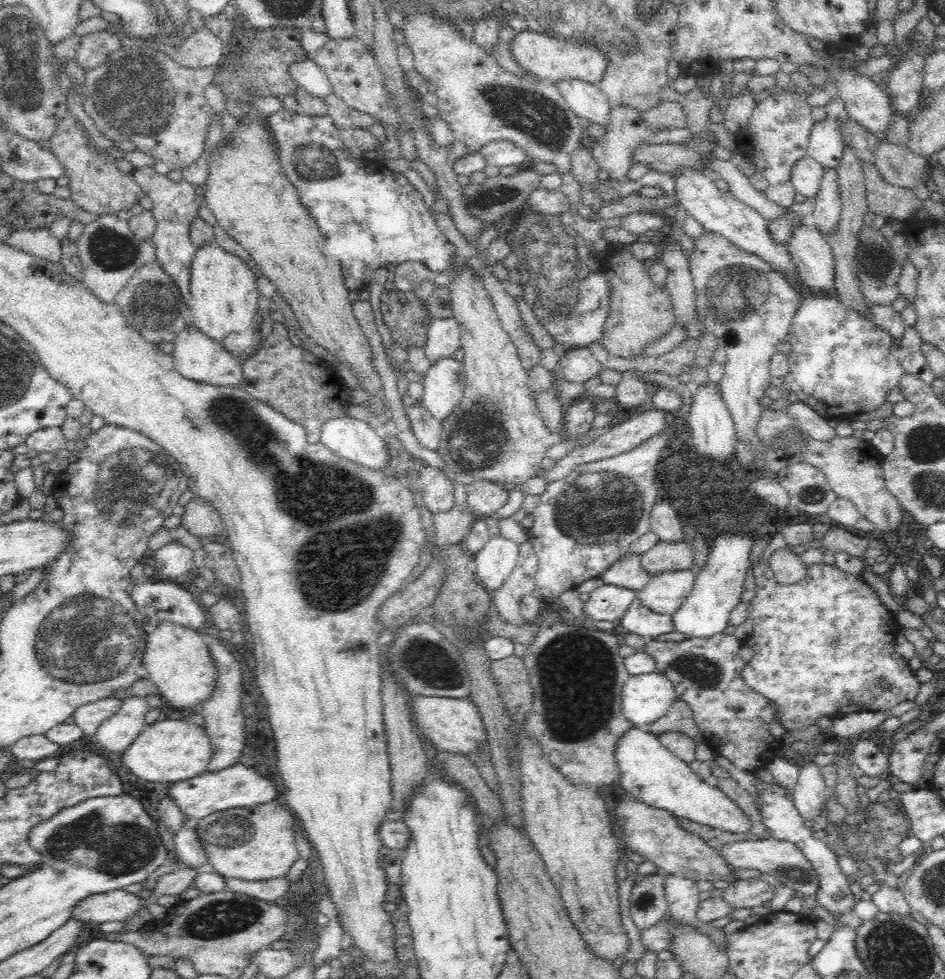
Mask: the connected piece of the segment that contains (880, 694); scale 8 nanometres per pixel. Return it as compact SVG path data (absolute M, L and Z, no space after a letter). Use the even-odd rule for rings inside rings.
M758 560L752 571L757 584L757 595L748 604L753 631L743 642L754 650L754 656L745 662L742 679L771 703L776 720L786 731L816 725L822 717L834 719L858 712L884 711L915 701L921 683L907 660L894 652L894 638L901 634L902 626L866 581L824 561L808 565L807 576L795 585L778 584L770 560ZM878 683L890 684L890 690L883 690Z

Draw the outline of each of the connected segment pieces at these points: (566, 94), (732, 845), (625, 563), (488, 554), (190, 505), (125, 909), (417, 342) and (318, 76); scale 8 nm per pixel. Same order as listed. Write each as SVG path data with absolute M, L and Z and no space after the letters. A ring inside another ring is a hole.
M578 79L554 83L568 107L585 125L599 124L606 127L611 111L606 95L595 84Z
M769 838L763 841L748 840L730 842L719 850L720 856L726 860L730 868L753 868L761 872L773 882L787 884L801 896L815 896L819 887L819 878L814 867L808 862L805 854L791 843Z
M630 553L618 559L608 570L601 574L604 583L621 586L636 592L644 590L650 582L650 573L642 569L640 554Z
M494 535L484 548L474 555L475 578L492 595L510 576L519 555L519 544Z
M194 497L183 506L181 525L198 538L225 534L219 512L208 501Z
M124 889L111 890L83 898L72 909L71 918L84 922L125 922L142 909L146 909L145 899Z
M384 290L380 309L394 342L407 352L408 348L424 348L432 318L414 291Z
M312 58L292 63L289 73L298 87L321 99L332 92L330 81L326 73L312 60Z

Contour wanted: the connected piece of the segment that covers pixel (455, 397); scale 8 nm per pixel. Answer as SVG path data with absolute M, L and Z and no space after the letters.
M459 356L440 358L424 375L422 405L442 423L452 414L465 389L461 365Z

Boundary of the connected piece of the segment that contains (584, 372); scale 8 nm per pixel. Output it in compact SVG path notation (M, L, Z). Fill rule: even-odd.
M572 349L555 360L554 366L560 369L568 382L584 383L599 376L601 371L598 360L586 349Z

